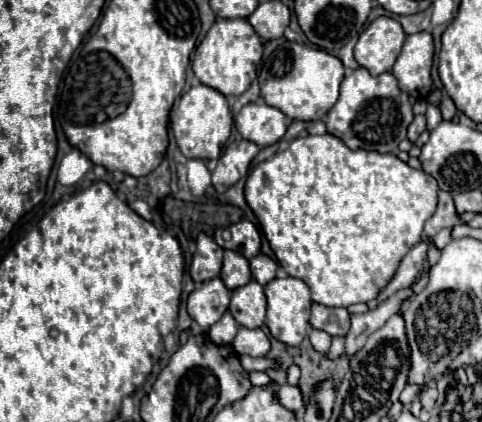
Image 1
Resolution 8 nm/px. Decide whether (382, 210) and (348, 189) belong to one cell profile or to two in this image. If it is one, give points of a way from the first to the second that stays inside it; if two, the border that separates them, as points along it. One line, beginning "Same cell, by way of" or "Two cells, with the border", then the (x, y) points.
Same cell, by way of (366, 203)

